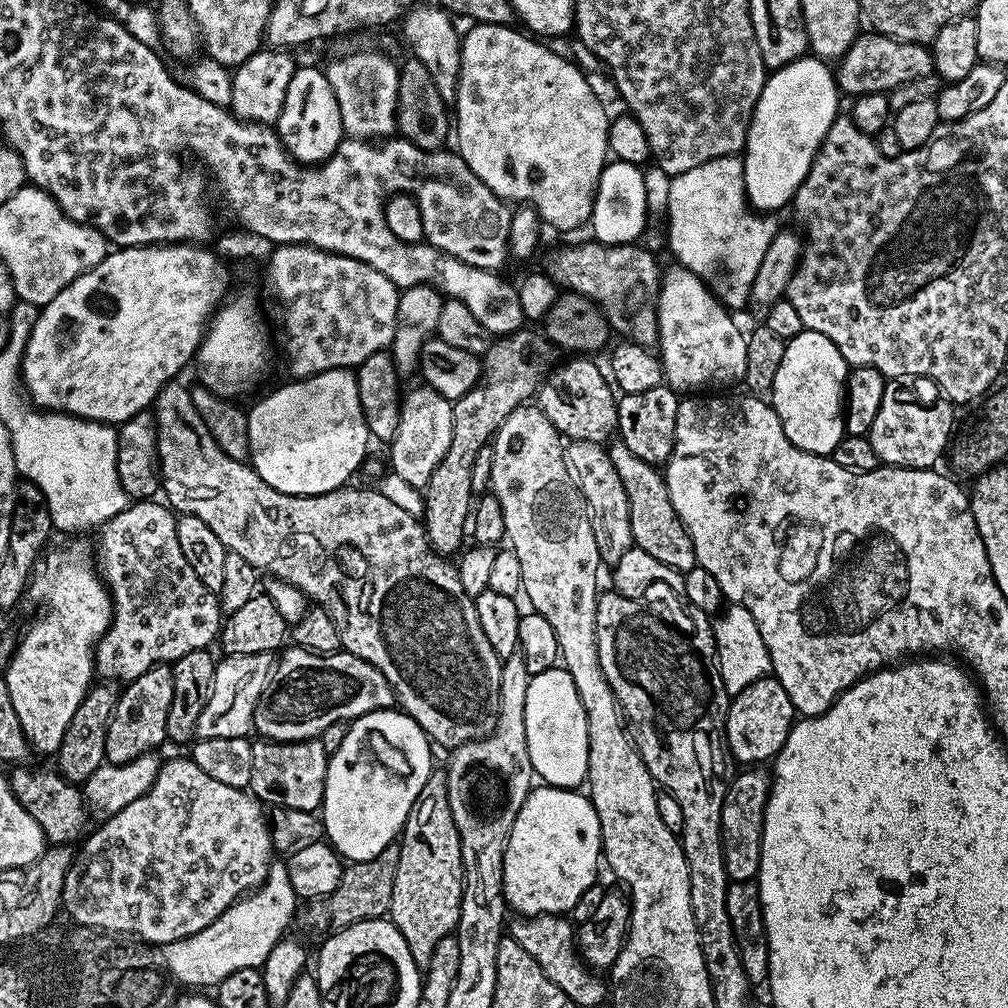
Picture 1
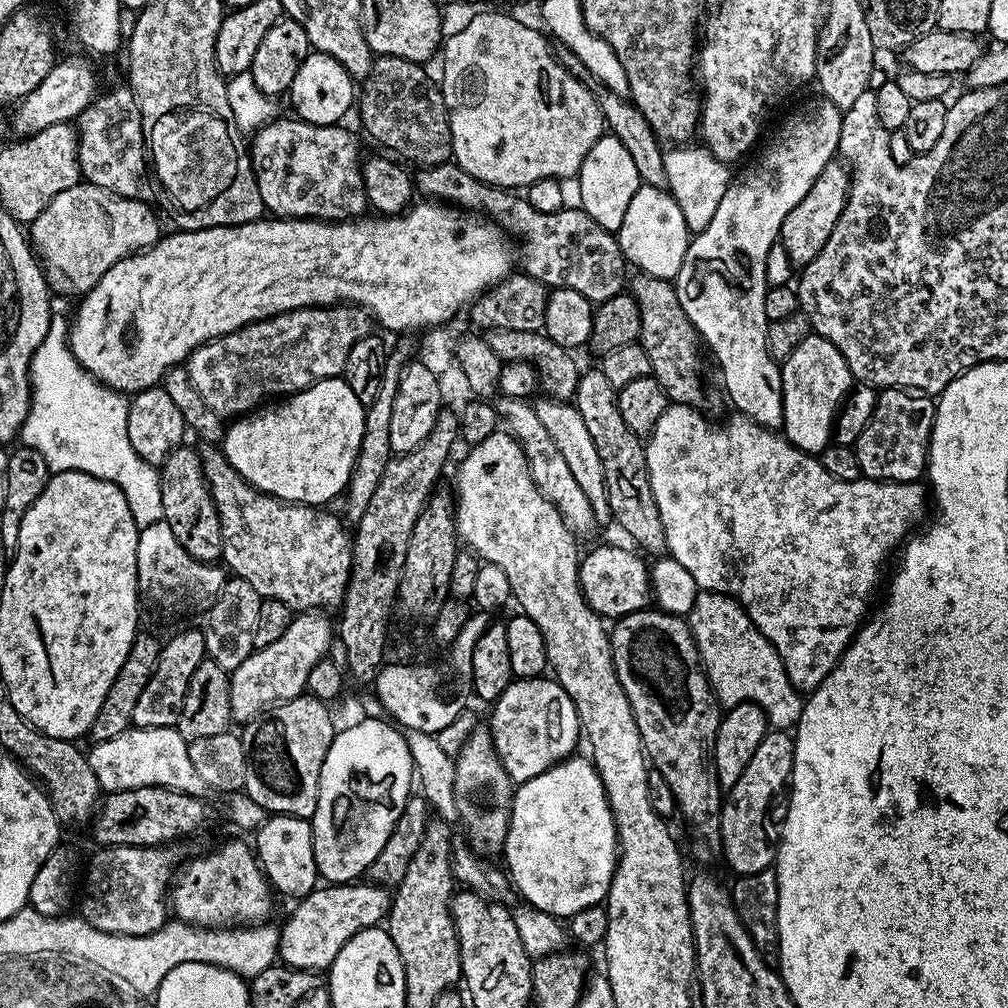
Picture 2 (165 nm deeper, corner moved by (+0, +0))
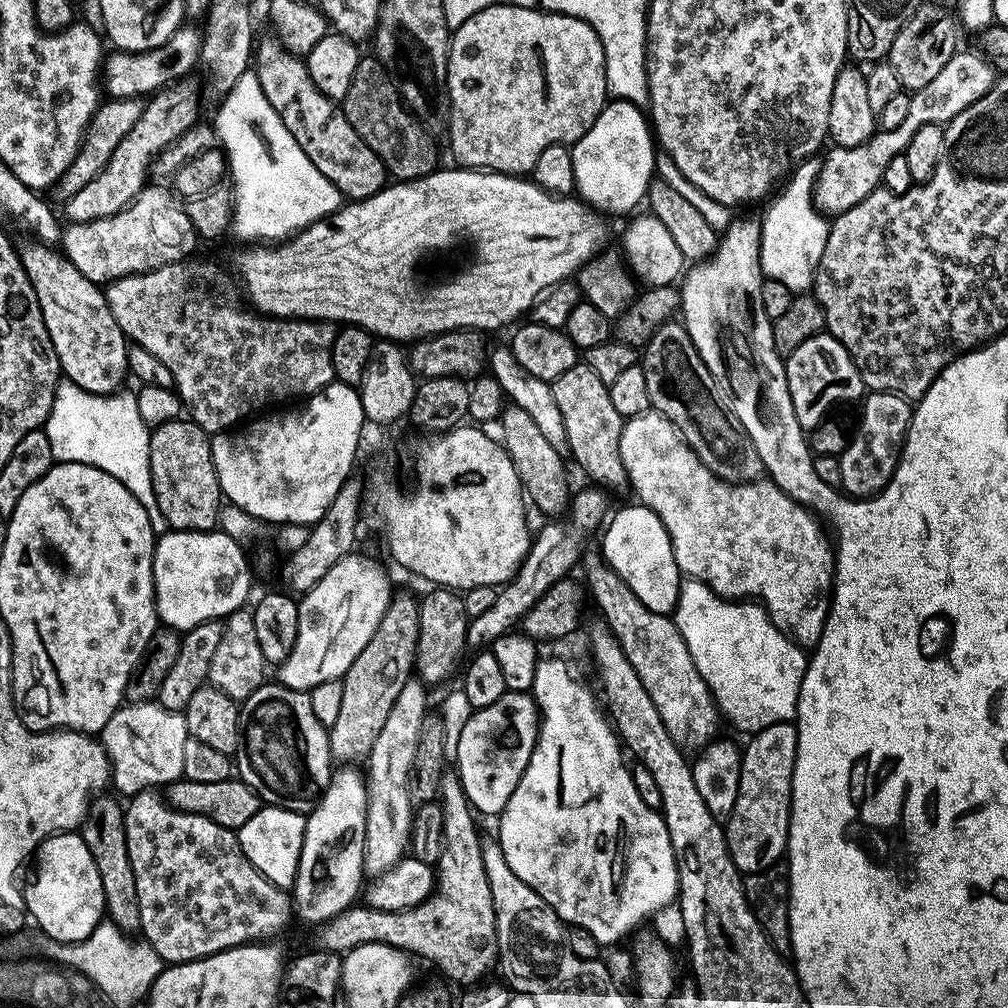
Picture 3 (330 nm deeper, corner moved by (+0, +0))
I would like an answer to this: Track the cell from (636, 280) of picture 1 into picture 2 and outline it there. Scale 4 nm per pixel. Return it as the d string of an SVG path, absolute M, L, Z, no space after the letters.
M636 274L630 280L630 294L640 307L642 326L639 343L650 354L651 376L659 382L662 390L666 390L669 401L701 410L714 407L716 396L704 385L704 360L700 357L702 341L696 334L696 327L686 318L682 302L678 302L675 283L671 279Z

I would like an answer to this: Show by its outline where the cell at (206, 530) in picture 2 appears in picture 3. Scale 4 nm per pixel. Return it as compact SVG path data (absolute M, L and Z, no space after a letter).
M177 418L165 424L155 425L148 437L150 446L150 474L152 475L152 499L158 502L158 510L166 518L169 529L181 532L211 532L217 527L222 493L218 474L214 470L212 442L209 433L202 431L191 418Z

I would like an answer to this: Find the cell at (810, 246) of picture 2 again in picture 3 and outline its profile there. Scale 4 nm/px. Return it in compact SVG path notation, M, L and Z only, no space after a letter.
M976 50L955 52L950 62L942 66L941 72L927 86L922 86L922 90L911 93L910 110L906 113L902 126L894 126L894 130L878 130L866 142L862 142L862 146L849 148L832 146L829 147L828 153L827 151L823 153L820 173L816 185L813 186L812 196L816 207L824 214L839 214L858 206L858 202L866 199L875 188L881 187L884 168L890 166L890 161L894 157L904 154L906 146L910 146L910 138L914 138L914 134L918 134L922 126L947 125L949 120L962 114L962 110L976 104L978 98L982 98L982 94L986 94L997 79L998 73L987 56Z

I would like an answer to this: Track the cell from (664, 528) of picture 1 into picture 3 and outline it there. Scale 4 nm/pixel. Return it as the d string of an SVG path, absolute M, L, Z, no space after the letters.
M578 362L566 370L566 374L551 381L554 400L558 402L558 410L562 410L562 422L566 426L566 448L572 451L577 466L592 479L589 481L593 485L627 489L630 481L620 449L625 417L614 410L608 385L598 378L598 374L594 374L594 370L590 370L587 362Z

